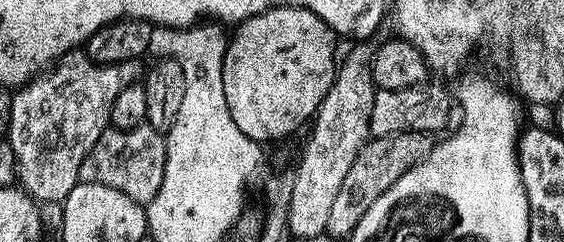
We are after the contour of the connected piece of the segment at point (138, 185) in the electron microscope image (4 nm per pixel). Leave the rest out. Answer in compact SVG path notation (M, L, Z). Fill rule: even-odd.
M148 124L130 130L105 130L95 148L83 160L81 181L91 184L103 184L103 188L115 188L131 200L148 204L155 200L163 184L163 170L167 164L167 144L162 131L151 128Z

